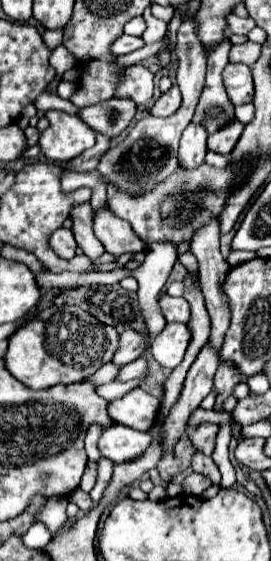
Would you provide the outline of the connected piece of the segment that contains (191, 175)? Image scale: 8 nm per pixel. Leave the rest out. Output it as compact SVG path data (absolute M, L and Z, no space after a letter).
M199 166L197 170L181 170L177 168L171 178L167 178L163 184L159 184L155 190L145 192L141 196L135 196L129 192L121 192L115 186L107 186L107 204L109 208L123 220L127 220L135 234L145 242L155 242L155 240L169 240L169 242L183 242L191 240L191 234L201 228L209 218L219 216L223 210L227 190L233 184L239 184L243 180L245 170L227 166L223 170L213 168L213 166Z

